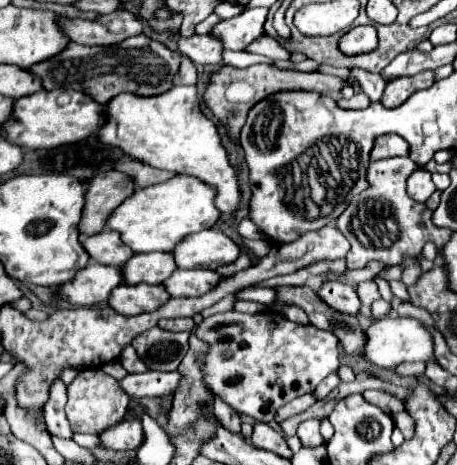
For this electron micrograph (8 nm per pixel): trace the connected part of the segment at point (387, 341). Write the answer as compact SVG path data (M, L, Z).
M385 317L375 321L367 331L367 343L365 343L365 361L381 367L381 369L395 369L401 363L407 361L435 361L433 355L433 337L423 327L423 323L415 319L403 319L403 317Z

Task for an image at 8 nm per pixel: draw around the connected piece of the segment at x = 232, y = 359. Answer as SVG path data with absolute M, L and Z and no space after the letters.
M273 311L247 315L247 313L217 313L207 319L203 319L195 335L211 345L209 353L203 357L203 371L205 371L205 383L213 391L215 397L221 397L225 403L229 403L233 409L237 409L241 415L249 415L255 421L261 423L273 423L277 409L291 399L305 395L309 391L315 391L315 387L333 371L339 367L339 341L333 333L317 329L313 325L299 325L289 321L285 315Z

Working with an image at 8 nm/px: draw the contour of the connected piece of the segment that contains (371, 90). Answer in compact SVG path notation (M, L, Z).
M351 69L351 75L359 81L361 91L371 99L371 101L381 101L383 89L385 89L385 81L379 77L379 73L367 73L363 69Z

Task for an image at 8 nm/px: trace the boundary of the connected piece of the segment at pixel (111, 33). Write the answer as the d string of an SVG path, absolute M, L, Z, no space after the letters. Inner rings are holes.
M117 9L111 15L99 15L93 21L59 17L59 25L73 43L81 45L117 45L143 31L141 19L125 9Z

